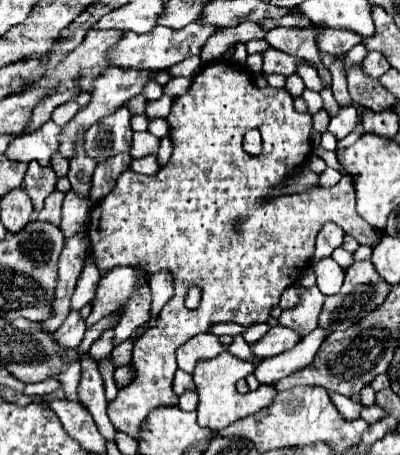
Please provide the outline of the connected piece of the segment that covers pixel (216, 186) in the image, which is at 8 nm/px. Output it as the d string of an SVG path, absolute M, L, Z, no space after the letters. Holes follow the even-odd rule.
M232 61L206 63L202 69L204 71L192 79L190 89L172 103L168 125L174 151L170 161L158 171L158 175L152 177L138 175L132 169L124 171L118 177L112 193L92 209L92 221L88 223L88 237L92 245L88 259L98 265L102 275L116 265L142 267L150 275L158 271L170 271L174 275L174 297L160 311L158 325L148 329L134 345L132 365L136 369L136 379L122 387L116 399L108 405L108 415L114 427L130 437L138 437L142 419L146 419L152 409L162 405L178 405L178 397L172 391L176 349L194 335L206 333L210 325L220 321L232 321L244 327L266 323L270 309L278 305L282 291L298 283L304 269L310 265L316 235L324 223L332 221L340 225L360 245L374 247L382 239L382 231L374 231L356 213L356 193L350 174L343 175L334 187L318 186L302 193L300 197L264 199L264 195L270 193L270 187L280 187L288 171L300 167L312 153L312 115L298 113L286 89L256 87L252 73ZM254 127L260 129L264 145L262 155L258 157L252 157L242 149L242 135ZM190 287L202 289L200 307L194 311L186 309L184 305Z

